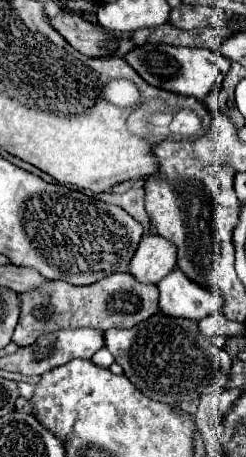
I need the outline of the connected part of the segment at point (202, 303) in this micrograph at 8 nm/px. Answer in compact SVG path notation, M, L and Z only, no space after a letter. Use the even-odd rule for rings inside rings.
M180 269L168 273L160 283L160 309L170 317L186 317L200 321L224 305L224 297L214 289L202 287L188 279Z

